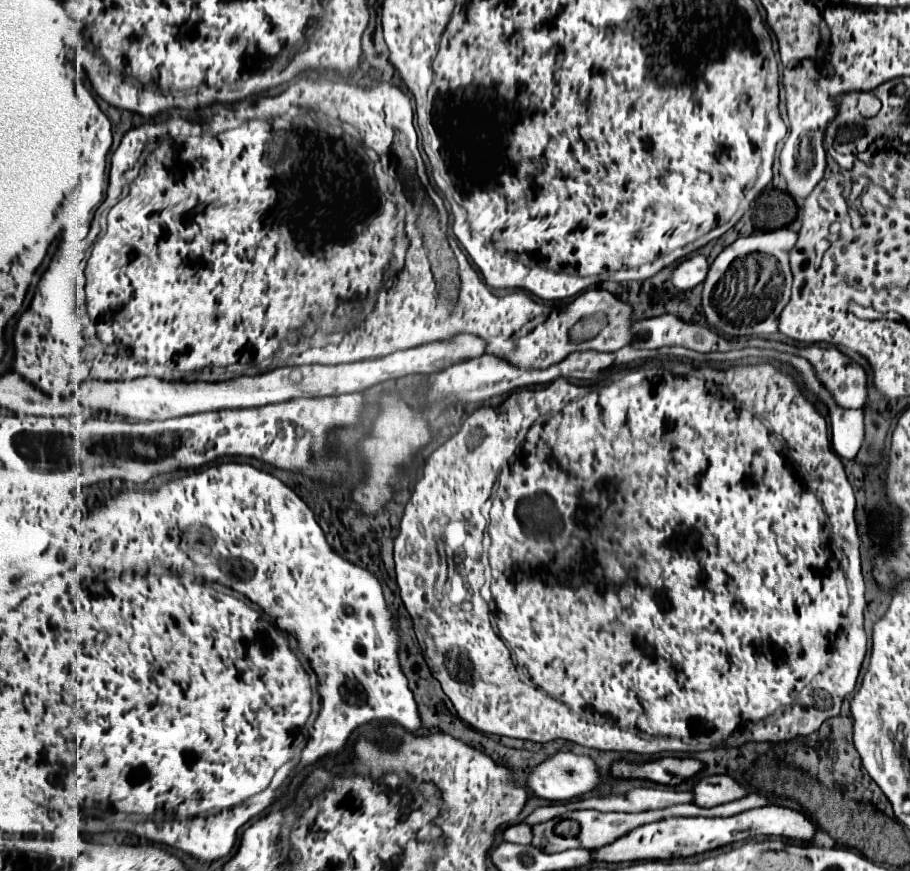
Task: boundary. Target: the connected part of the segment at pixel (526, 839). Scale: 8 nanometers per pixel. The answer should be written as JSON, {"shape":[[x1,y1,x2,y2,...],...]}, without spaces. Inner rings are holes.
{"shape":[[528,823,512,825,502,833,502,837,510,843,530,843,532,841,532,825,528,825]]}

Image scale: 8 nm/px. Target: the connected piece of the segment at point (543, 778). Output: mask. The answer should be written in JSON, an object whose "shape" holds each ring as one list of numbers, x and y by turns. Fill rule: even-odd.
{"shape":[[558,753,528,773,528,789,548,801,568,801,584,793,596,791,602,783,606,781,602,779,596,763,590,757,580,757,574,753]]}

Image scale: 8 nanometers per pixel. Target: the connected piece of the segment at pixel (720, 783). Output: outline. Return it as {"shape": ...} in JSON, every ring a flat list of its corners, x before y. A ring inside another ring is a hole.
{"shape":[[728,775,704,777,694,787,694,803,700,807,716,807,722,803,742,799,746,795,748,795,748,789]]}

